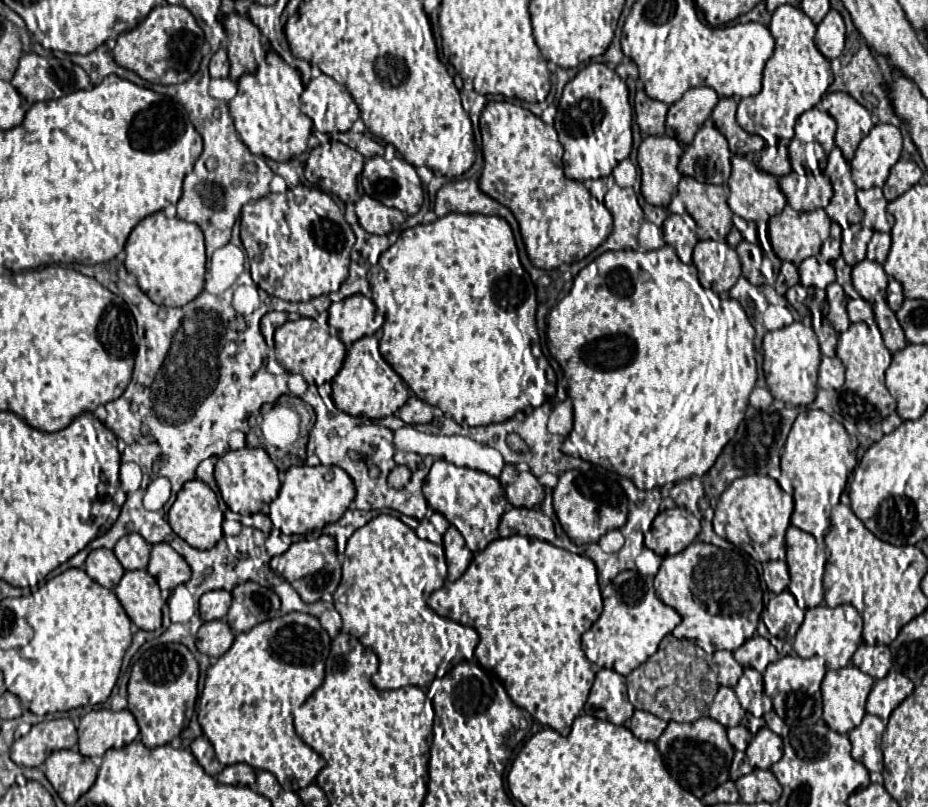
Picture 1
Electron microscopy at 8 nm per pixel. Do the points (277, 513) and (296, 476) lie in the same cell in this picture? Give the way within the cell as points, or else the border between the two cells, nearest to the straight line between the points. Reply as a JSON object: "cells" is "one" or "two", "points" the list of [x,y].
{"cells":"one","points":[[275,509],[284,495]]}

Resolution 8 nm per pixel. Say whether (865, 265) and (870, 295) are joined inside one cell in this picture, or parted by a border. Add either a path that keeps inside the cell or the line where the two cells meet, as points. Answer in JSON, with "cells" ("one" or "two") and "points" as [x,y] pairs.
{"cells":"one","points":[[861,285]]}

